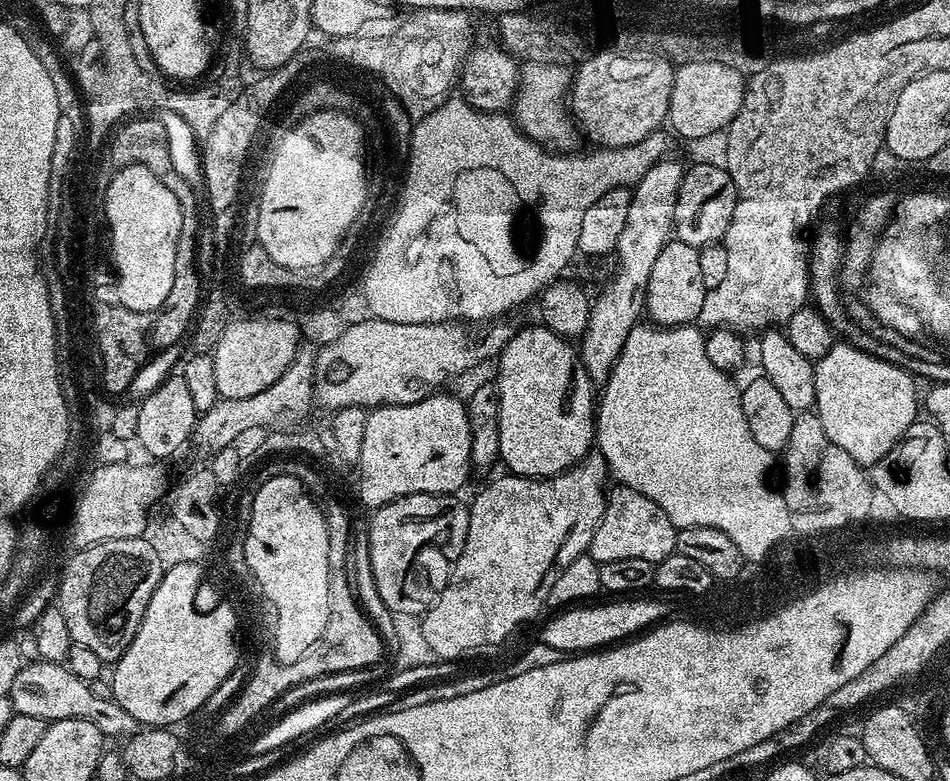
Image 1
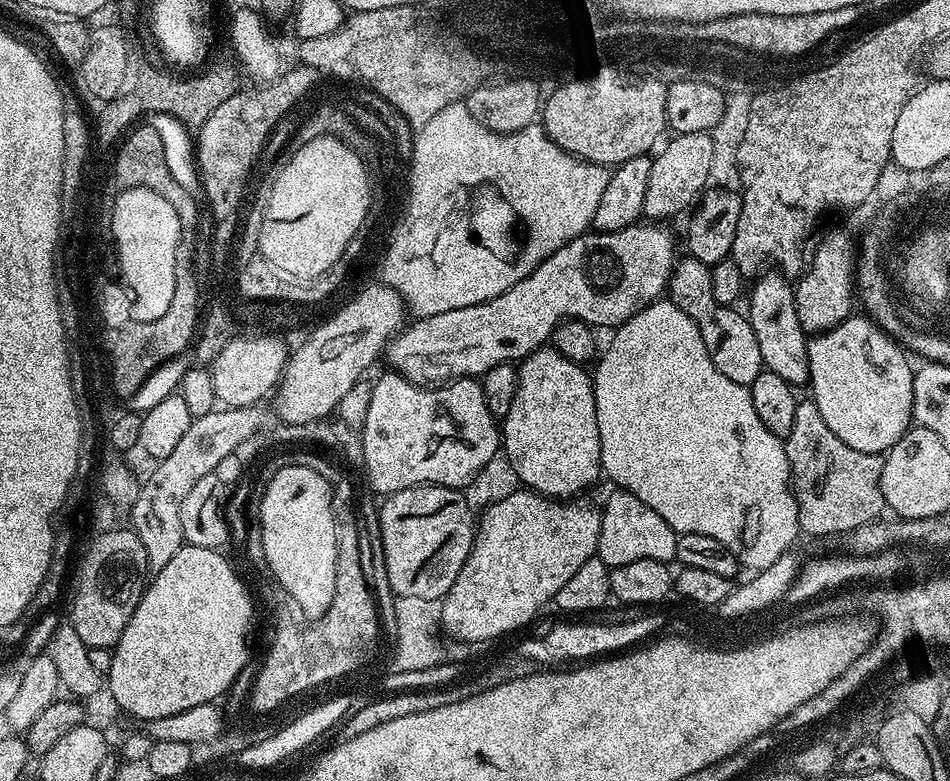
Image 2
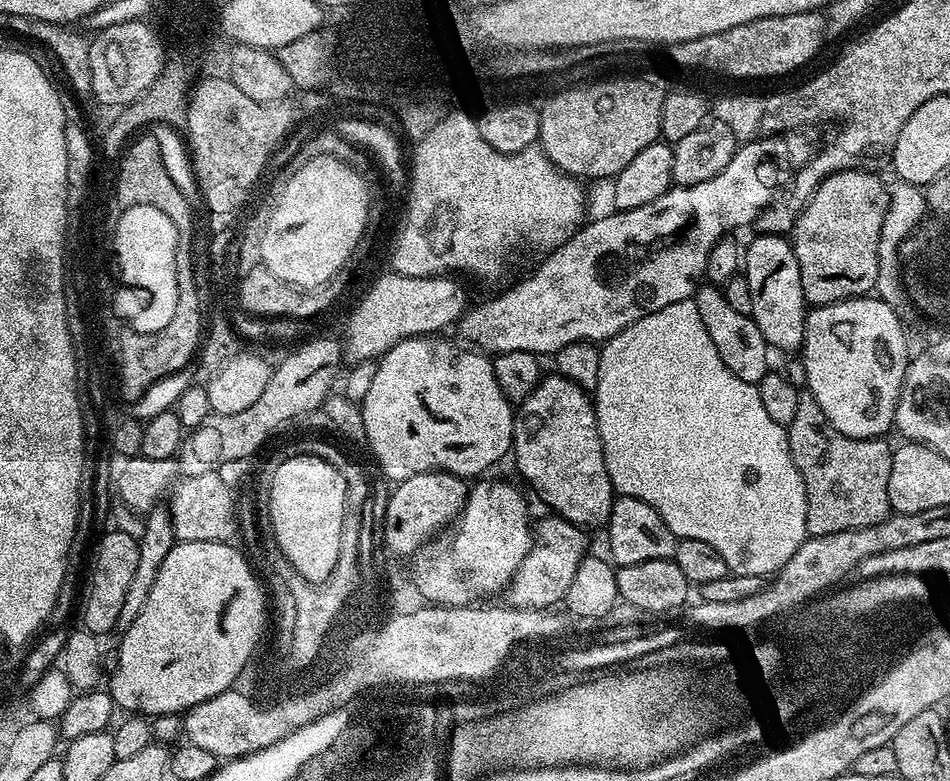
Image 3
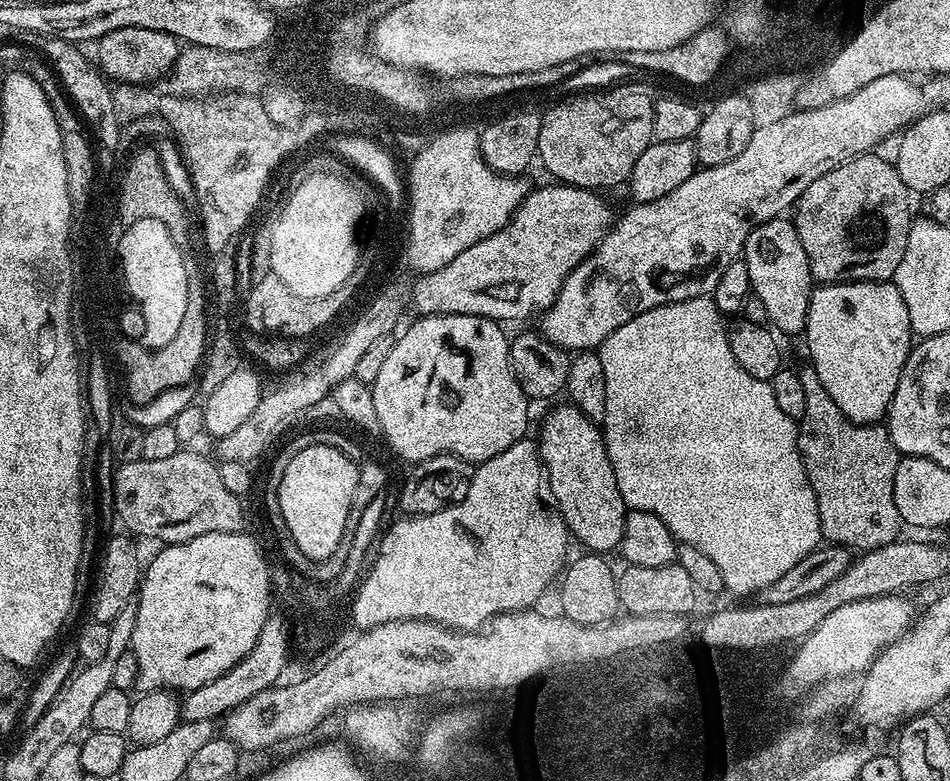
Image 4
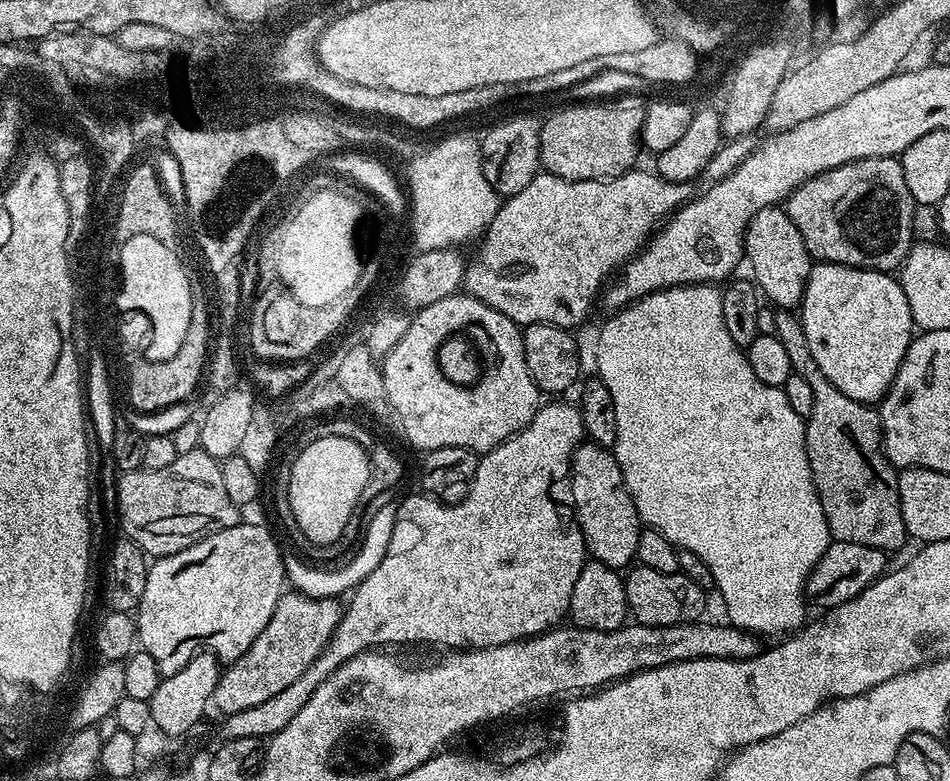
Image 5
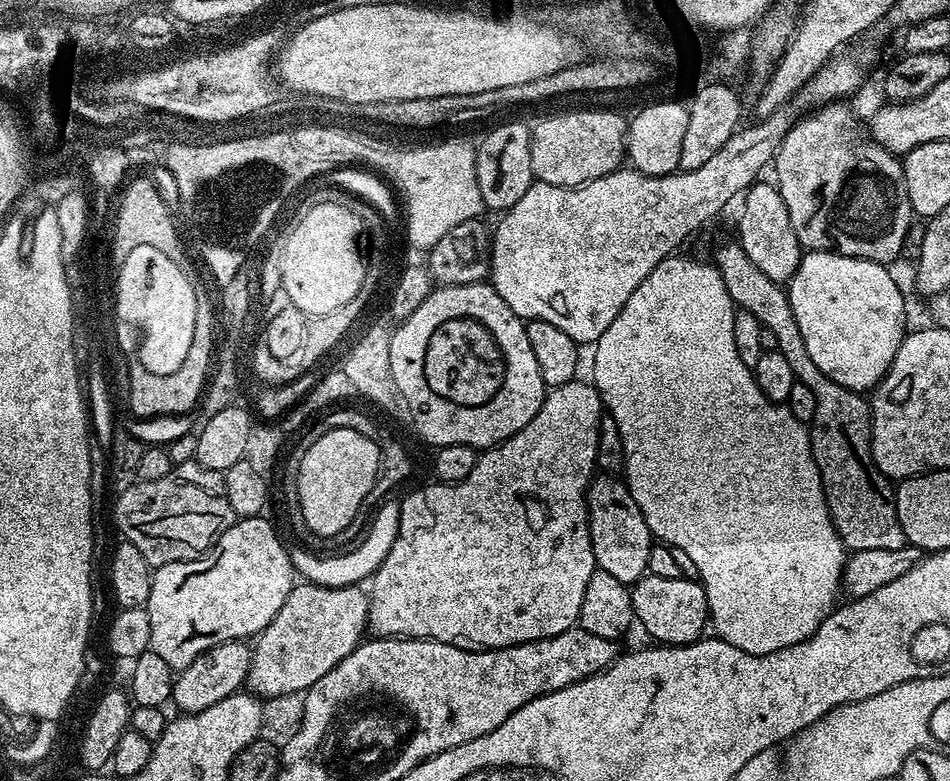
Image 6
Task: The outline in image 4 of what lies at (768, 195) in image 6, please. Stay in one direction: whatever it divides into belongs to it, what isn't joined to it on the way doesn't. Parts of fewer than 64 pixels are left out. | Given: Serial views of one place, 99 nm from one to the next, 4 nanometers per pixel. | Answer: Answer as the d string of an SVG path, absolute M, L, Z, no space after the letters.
M777 218L752 229L744 244L742 259L749 268L751 295L760 298L766 306L768 324L777 333L803 333L814 281L795 223L788 218Z

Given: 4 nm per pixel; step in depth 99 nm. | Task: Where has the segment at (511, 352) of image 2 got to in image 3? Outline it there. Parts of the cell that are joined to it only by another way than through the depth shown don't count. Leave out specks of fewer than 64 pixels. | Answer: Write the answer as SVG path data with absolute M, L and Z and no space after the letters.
M764 134L748 143L741 143L736 150L736 157L726 166L726 170L722 170L718 174L714 174L714 178L710 178L706 182L698 182L697 184L681 184L668 189L666 194L662 194L658 198L654 198L654 202L646 202L646 206L638 206L634 210L612 210L609 216L600 216L597 220L589 219L579 230L575 232L569 240L564 244L559 244L557 248L551 249L547 253L548 256L541 262L540 268L536 268L529 274L525 280L514 285L502 293L501 296L494 296L485 304L469 307L464 315L458 321L458 329L465 336L463 339L469 345L475 346L477 349L483 350L488 354L499 354L509 352L510 350L526 350L527 352L535 352L537 354L554 354L558 350L562 350L562 346L570 346L574 342L603 342L611 338L614 334L618 334L622 330L626 330L626 326L630 326L634 322L638 322L638 318L646 318L646 314L654 314L654 310L662 310L662 306L670 306L674 302L682 302L695 297L697 288L700 287L705 279L707 264L711 258L712 252L716 245L720 243L724 237L732 234L735 228L740 228L743 224L755 225L760 219L761 212L772 203L774 193L772 187L776 184L776 172L788 172L799 170L812 159L814 155L814 147L806 137L800 136L804 134Z

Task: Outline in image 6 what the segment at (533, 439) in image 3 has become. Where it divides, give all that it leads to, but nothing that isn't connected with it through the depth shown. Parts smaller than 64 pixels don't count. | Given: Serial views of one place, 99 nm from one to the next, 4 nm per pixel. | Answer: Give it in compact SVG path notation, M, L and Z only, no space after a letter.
M600 474L588 485L586 499L597 569L618 578L623 584L635 584L648 572L654 537L642 518L642 510L638 510L638 502L634 502L634 494L630 494L627 483L619 475Z

